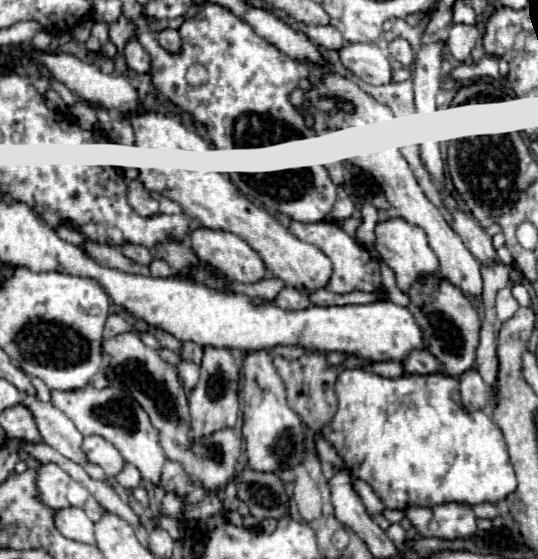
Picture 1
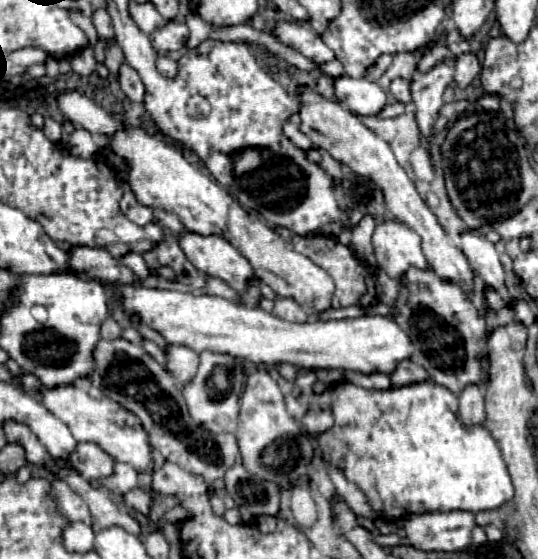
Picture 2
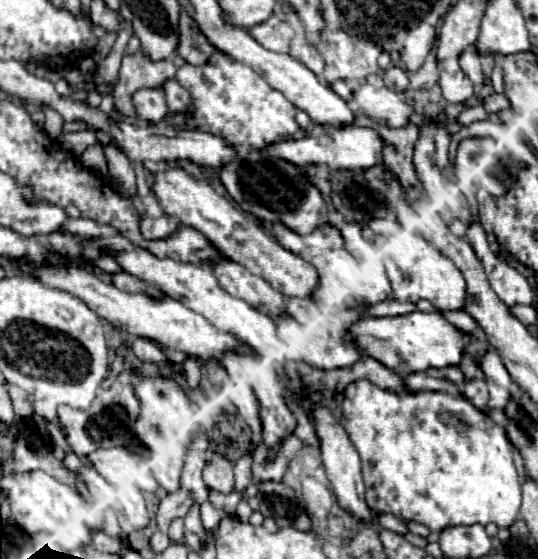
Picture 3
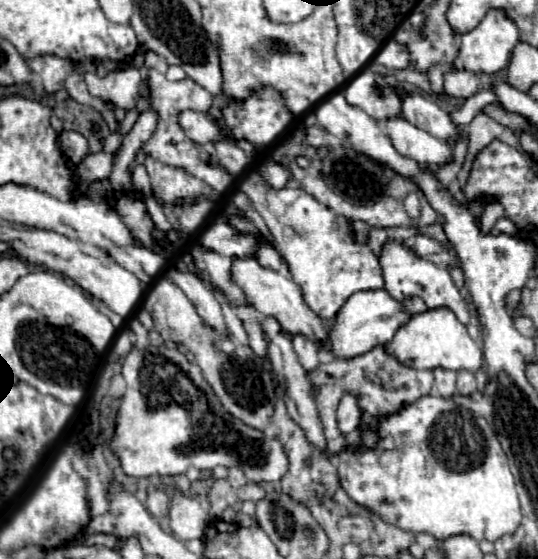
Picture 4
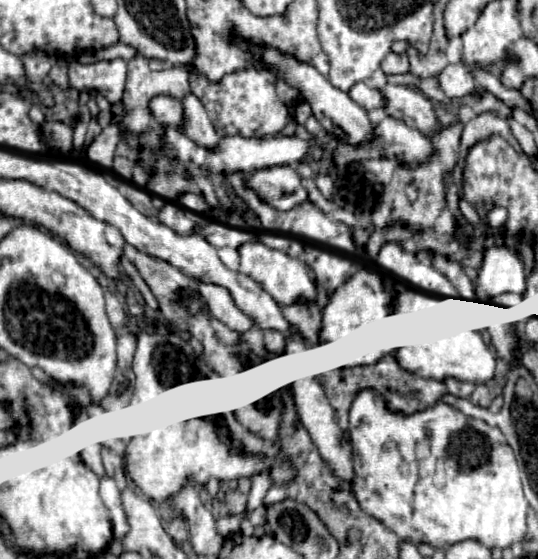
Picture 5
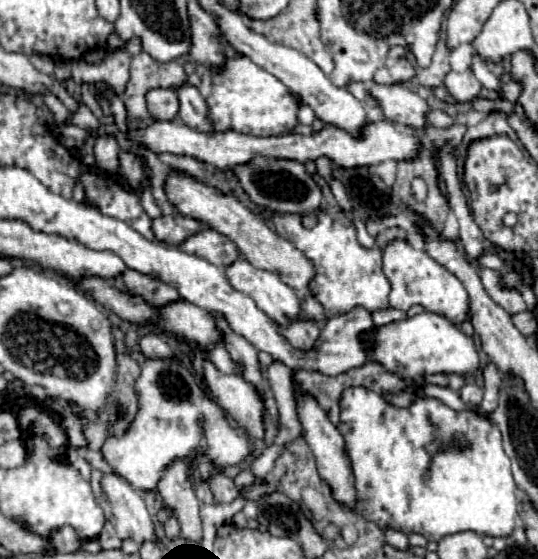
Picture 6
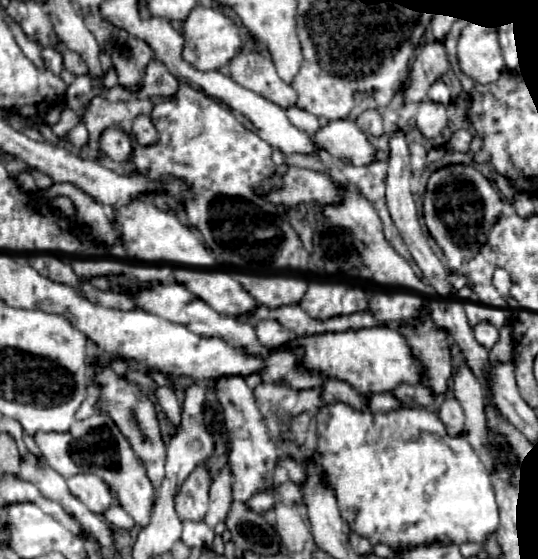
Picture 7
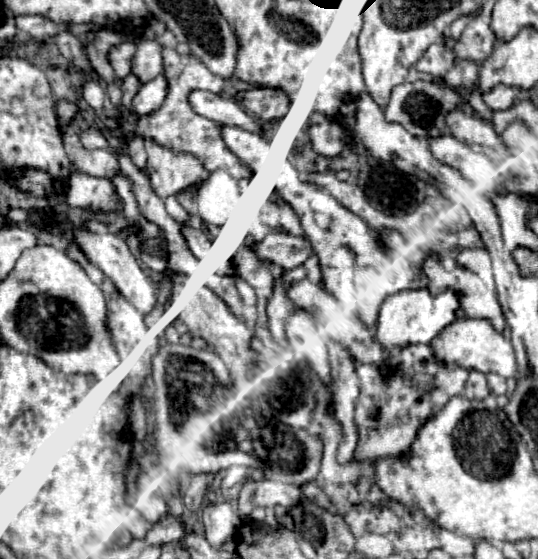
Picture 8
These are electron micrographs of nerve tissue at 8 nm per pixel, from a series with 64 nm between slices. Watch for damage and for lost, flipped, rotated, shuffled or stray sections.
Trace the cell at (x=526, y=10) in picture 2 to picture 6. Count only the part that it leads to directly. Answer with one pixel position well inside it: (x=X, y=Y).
(x=508, y=31)

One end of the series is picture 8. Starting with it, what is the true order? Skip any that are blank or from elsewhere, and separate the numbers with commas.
8, 4, 5, 6, 3, 7, 1, 2

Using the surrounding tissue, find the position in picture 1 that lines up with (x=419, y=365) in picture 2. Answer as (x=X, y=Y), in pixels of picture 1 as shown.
(x=420, y=352)

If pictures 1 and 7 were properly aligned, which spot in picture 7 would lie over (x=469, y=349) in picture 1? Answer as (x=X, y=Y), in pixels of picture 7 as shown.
(x=447, y=376)

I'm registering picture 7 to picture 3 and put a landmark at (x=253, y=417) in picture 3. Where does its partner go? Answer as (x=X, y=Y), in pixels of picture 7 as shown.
(x=229, y=447)

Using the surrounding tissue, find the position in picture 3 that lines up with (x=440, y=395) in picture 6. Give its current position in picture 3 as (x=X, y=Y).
(x=446, y=390)

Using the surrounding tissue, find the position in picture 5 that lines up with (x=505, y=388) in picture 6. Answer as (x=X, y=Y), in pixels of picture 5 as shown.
(x=514, y=393)

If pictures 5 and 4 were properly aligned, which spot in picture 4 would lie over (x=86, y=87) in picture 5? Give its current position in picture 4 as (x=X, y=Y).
(x=103, y=95)

